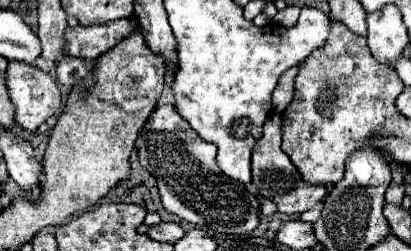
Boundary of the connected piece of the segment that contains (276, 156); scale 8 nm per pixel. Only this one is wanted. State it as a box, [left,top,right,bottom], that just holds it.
[251,113,327,215]

